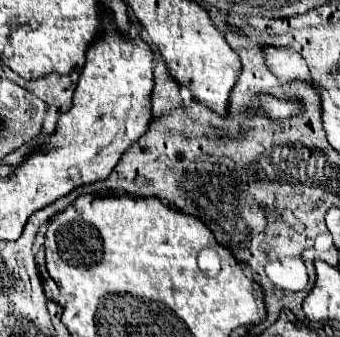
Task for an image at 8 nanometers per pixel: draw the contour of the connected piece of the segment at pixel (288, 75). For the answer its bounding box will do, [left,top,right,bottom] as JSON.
[266,48,310,82]

